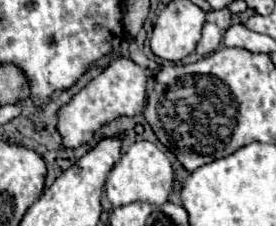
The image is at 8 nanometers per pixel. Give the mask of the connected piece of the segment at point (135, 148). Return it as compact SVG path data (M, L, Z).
M150 141L134 143L114 165L106 181L106 195L112 207L122 207L132 201L148 201L152 205L164 205L174 183L174 171L168 157Z

